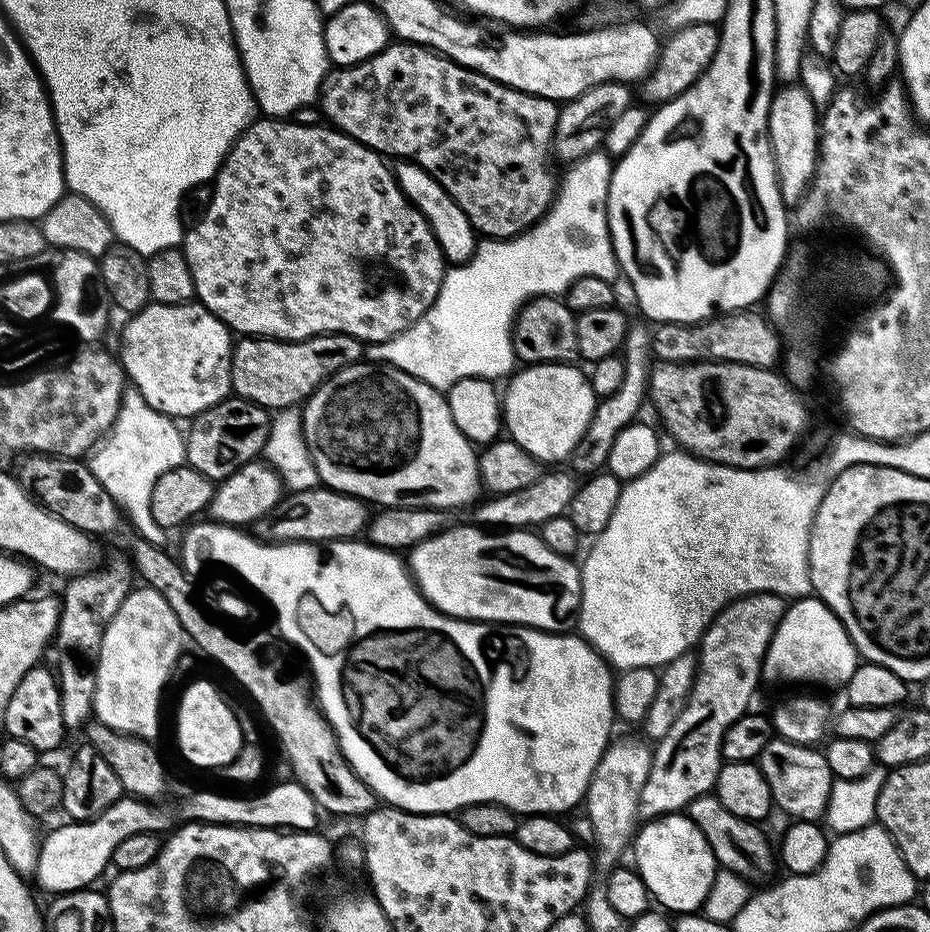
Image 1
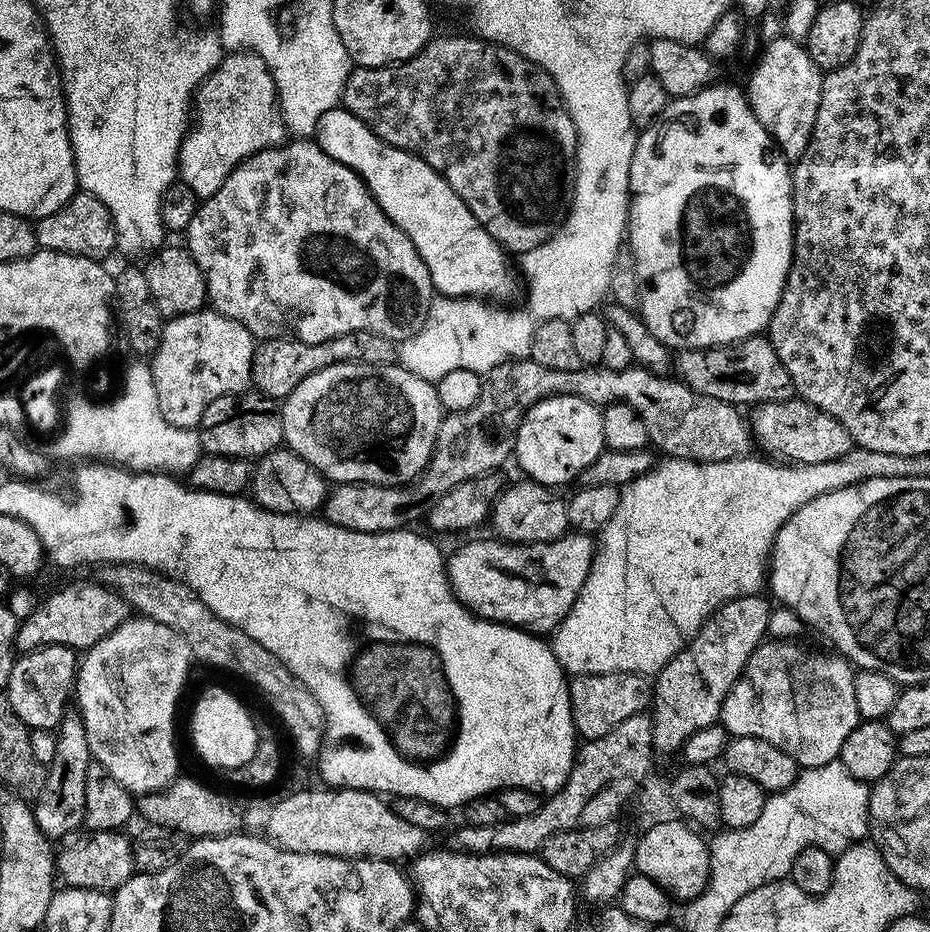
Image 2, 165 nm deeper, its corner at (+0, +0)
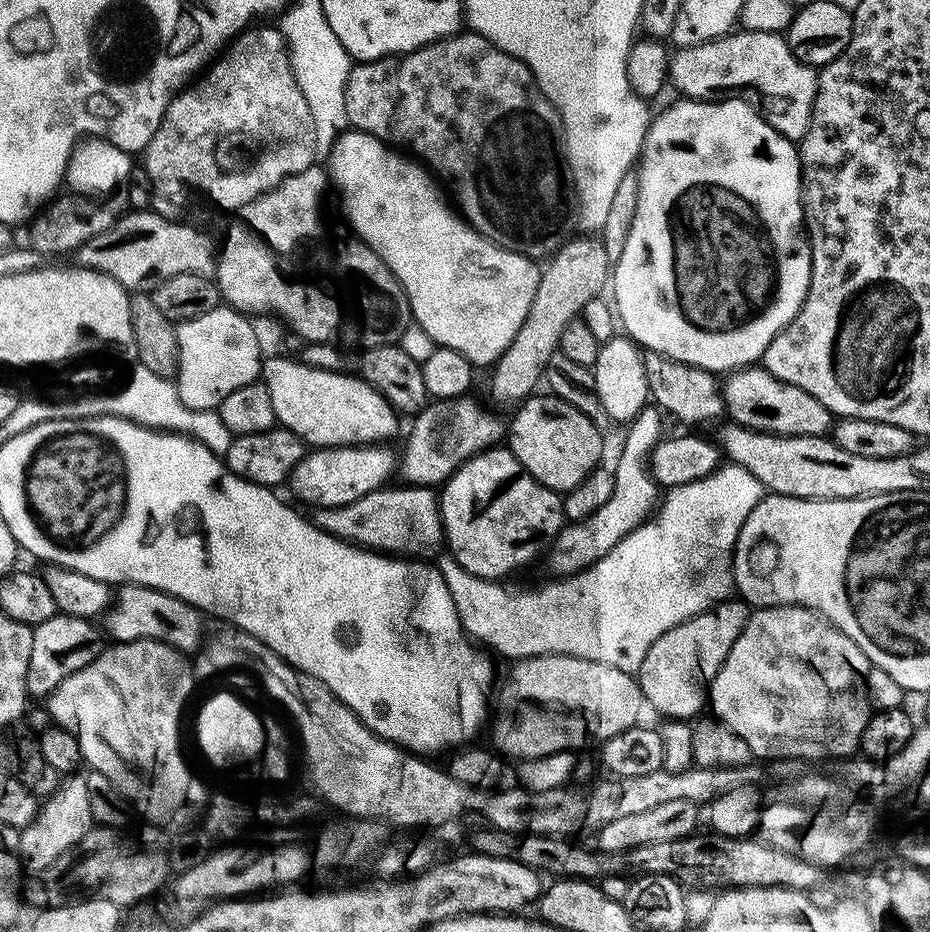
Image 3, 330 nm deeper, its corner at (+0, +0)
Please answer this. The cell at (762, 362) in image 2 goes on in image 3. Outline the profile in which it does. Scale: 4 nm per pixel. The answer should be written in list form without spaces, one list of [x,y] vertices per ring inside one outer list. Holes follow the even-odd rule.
[[[749,366],[727,373],[722,380],[722,391],[727,415],[735,423],[744,428],[752,428],[756,432],[772,432],[775,436],[824,436],[824,428],[831,429],[834,424],[831,410],[822,406],[818,398],[806,394],[806,390],[798,390],[798,386],[790,386],[774,378],[763,366]]]

